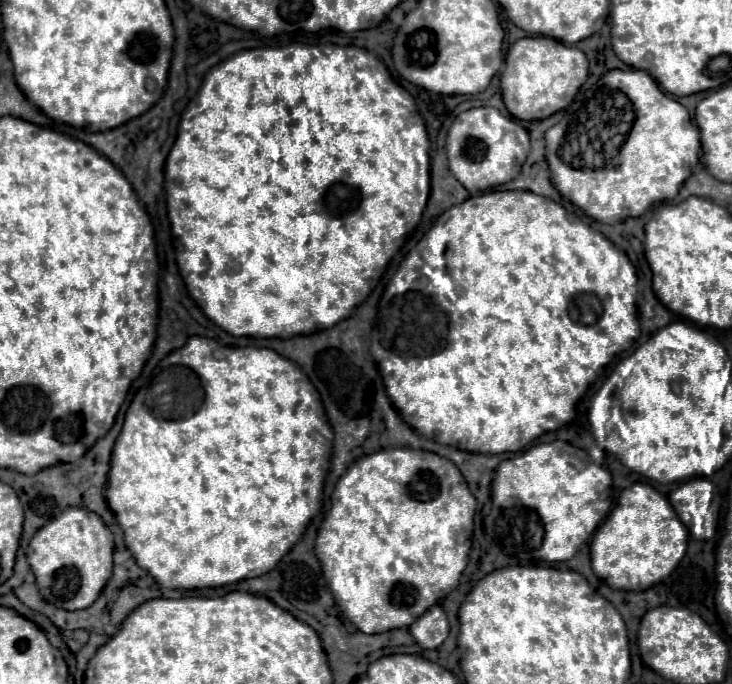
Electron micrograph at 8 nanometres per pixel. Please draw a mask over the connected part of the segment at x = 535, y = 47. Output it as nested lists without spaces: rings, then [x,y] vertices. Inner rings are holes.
[[[554,38],[516,40],[506,54],[506,70],[500,86],[508,112],[518,120],[544,120],[566,108],[588,78],[588,58],[582,50],[566,46]]]

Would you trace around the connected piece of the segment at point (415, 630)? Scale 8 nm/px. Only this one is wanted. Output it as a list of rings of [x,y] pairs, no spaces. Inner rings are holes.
[[[432,606],[410,626],[410,634],[422,648],[438,648],[448,636],[448,620],[442,606]]]

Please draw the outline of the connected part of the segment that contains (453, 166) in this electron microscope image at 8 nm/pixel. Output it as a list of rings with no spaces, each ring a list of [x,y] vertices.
[[[470,108],[458,114],[446,136],[448,168],[470,194],[502,186],[516,178],[528,152],[528,132],[496,108]]]

